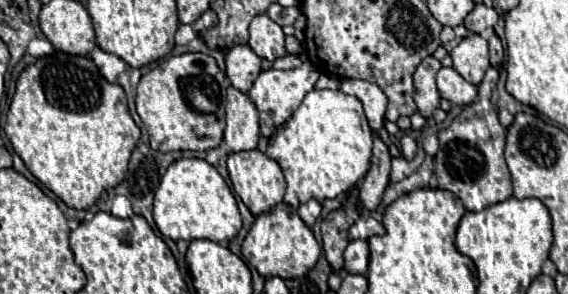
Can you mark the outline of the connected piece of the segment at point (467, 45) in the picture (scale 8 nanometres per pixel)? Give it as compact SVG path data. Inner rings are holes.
M470 34L466 36L452 52L450 52L452 60L454 60L454 68L456 72L472 82L472 84L480 84L484 78L484 72L488 70L490 62L488 62L488 42L478 36L478 34Z

